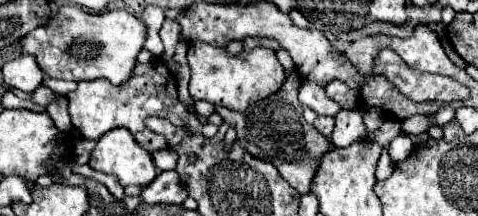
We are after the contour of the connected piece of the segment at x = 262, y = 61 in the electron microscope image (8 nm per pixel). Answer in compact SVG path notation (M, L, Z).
M189 42L187 60L191 68L191 82L189 82L191 98L207 100L215 106L223 106L237 112L245 112L251 102L275 94L287 78L283 66L275 58L275 52L269 48L253 48L249 52L243 50L233 56L227 50L205 42Z

